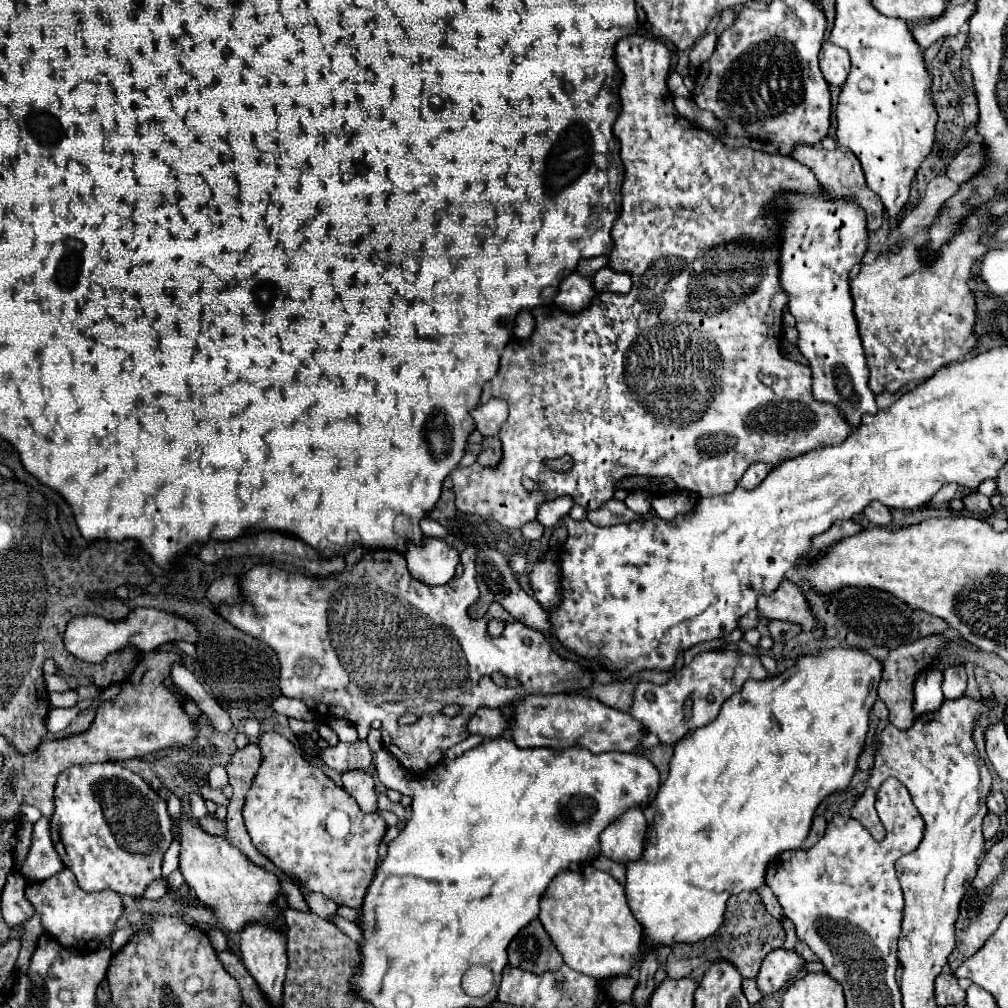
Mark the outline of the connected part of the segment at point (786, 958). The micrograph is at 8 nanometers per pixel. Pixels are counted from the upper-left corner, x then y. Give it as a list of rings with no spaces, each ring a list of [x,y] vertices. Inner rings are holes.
[[[784,948],[774,950],[772,954],[768,954],[768,958],[764,958],[760,966],[760,972],[756,976],[758,990],[762,994],[774,994],[802,970],[802,964],[804,958],[800,954]]]

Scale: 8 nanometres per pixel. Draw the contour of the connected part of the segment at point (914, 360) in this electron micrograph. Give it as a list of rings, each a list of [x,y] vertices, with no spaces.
[[[972,212],[964,228],[946,246],[942,246],[940,254],[928,264],[922,262],[920,254],[922,246],[928,242],[928,228],[924,228],[914,238],[902,242],[900,252],[880,254],[874,264],[862,264],[858,276],[852,278],[850,288],[854,298],[854,314],[870,370],[868,386],[874,394],[882,394],[884,390],[898,392],[908,382],[920,384],[944,364],[972,354],[972,346],[976,346],[976,336],[972,334],[976,322],[976,302],[972,290],[968,288],[968,280],[972,278],[972,266],[976,260],[988,252],[988,248],[980,244],[980,236],[986,232],[988,224],[988,218],[980,222],[976,212]]]

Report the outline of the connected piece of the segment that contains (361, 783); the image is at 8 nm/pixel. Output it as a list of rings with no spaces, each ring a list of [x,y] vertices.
[[[348,770],[348,774],[342,774],[342,786],[350,796],[356,798],[358,806],[364,812],[374,812],[378,808],[376,804],[376,792],[374,792],[374,780],[370,774],[362,770]]]

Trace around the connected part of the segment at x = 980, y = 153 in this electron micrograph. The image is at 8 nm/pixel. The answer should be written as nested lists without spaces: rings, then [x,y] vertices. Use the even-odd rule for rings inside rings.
[[[972,142],[968,146],[964,146],[950,162],[950,166],[946,168],[946,176],[956,182],[962,184],[966,180],[970,180],[980,168],[984,166],[984,148],[978,142]]]

